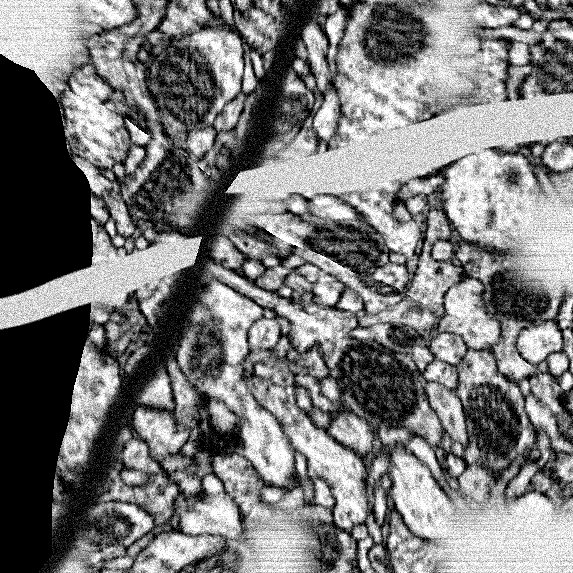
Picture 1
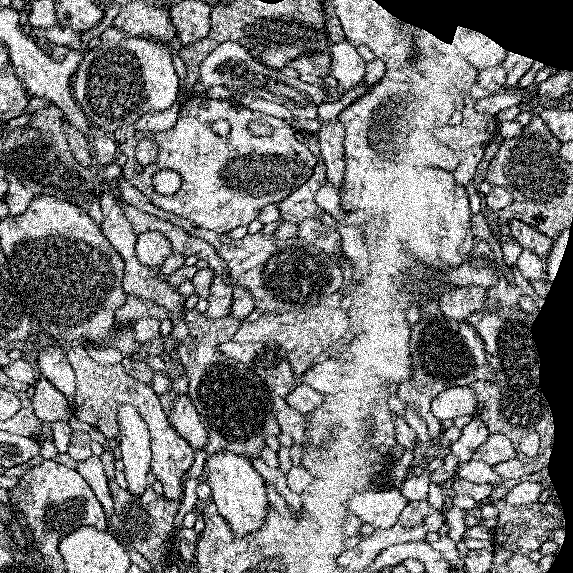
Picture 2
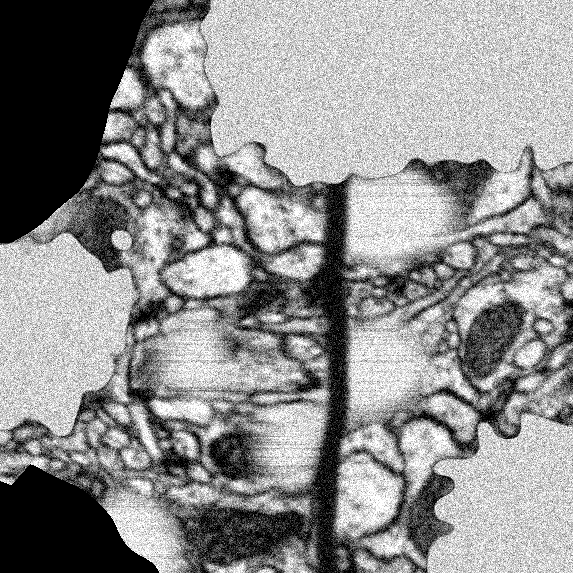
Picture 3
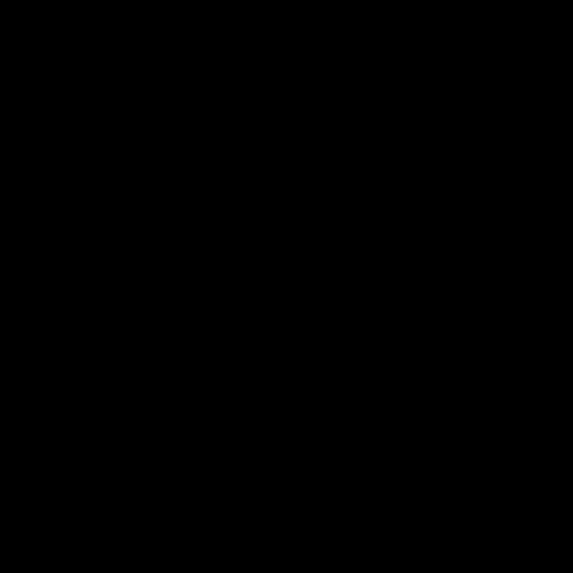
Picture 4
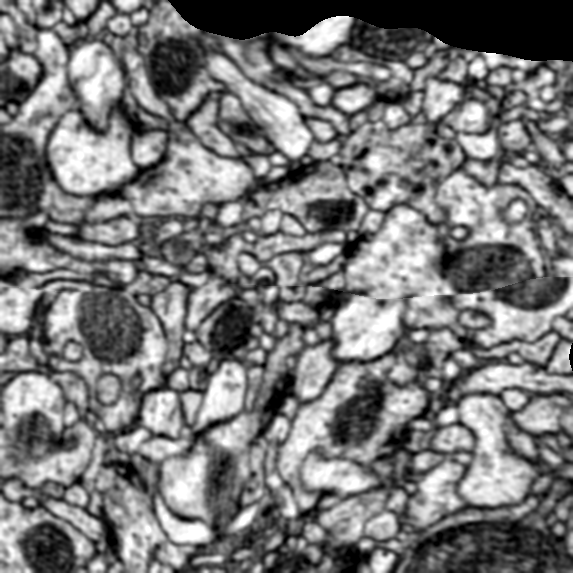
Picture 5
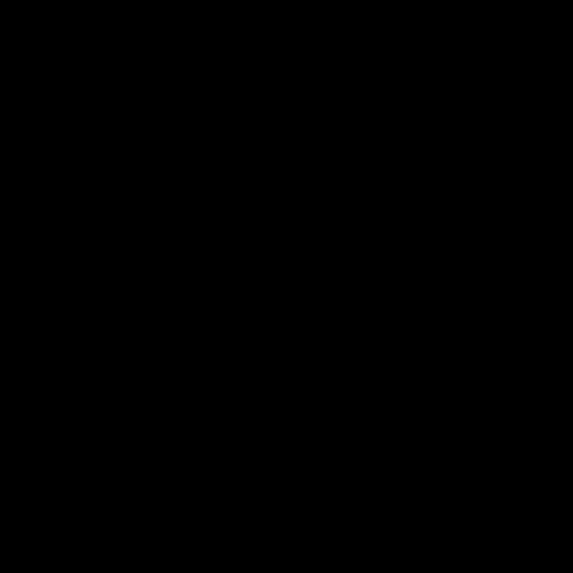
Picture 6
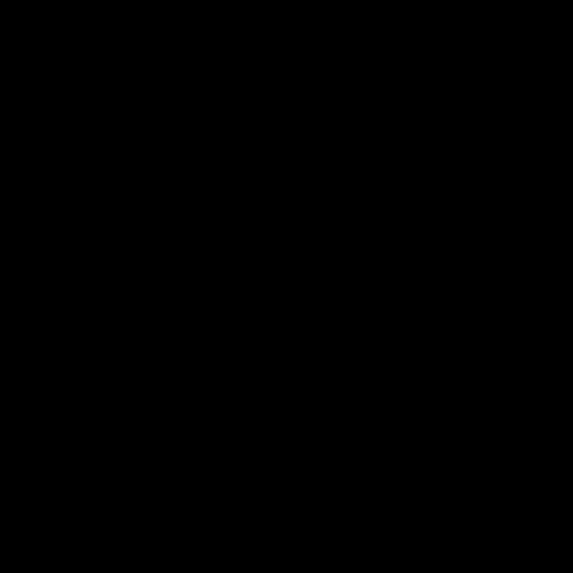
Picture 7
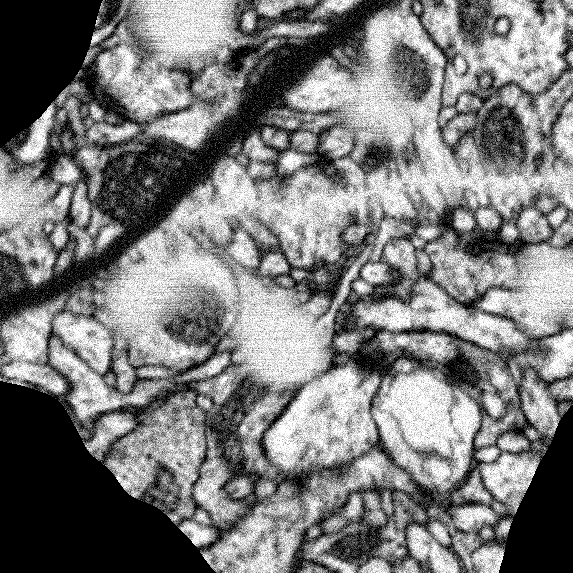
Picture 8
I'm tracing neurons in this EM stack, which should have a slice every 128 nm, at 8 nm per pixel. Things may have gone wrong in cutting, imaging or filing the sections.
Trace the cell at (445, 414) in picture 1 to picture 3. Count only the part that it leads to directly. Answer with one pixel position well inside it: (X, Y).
(321, 325)

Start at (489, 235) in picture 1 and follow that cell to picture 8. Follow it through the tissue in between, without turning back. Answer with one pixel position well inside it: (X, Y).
(329, 418)

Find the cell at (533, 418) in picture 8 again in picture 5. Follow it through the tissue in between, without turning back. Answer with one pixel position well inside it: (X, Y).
(273, 112)

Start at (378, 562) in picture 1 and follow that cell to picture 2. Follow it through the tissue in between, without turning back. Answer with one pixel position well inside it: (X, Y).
(187, 548)

